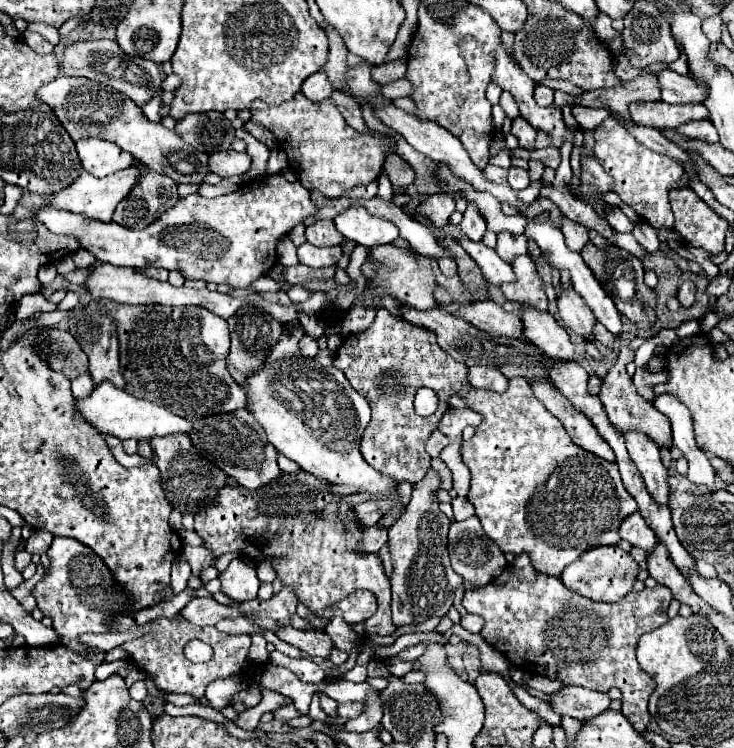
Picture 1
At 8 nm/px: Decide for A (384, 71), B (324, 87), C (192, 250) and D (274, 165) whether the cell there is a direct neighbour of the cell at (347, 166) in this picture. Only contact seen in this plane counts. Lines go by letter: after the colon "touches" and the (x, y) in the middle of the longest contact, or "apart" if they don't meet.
A: apart
B: touches (310, 99)
C: touches (303, 186)
D: touches (285, 154)

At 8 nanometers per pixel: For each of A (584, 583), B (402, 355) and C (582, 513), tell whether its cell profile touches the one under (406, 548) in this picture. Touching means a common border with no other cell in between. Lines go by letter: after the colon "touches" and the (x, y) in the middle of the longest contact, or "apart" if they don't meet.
A: apart
B: touches (423, 477)
C: apart

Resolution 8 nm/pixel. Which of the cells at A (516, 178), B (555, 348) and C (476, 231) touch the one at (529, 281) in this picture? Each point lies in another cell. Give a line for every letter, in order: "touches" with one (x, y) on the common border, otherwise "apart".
A: apart
B: touches (534, 307)
C: apart

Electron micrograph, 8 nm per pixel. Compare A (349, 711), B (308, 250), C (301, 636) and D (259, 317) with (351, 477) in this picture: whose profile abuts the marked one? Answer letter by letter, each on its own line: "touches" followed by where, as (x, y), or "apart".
A: apart
B: apart
C: apart
D: touches (266, 357)

